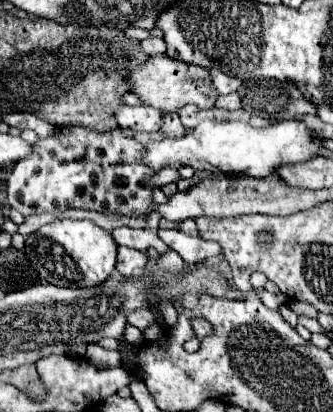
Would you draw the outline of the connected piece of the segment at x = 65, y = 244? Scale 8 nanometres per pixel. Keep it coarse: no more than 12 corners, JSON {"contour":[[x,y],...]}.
{"contour":[[53,220],[25,238],[43,280],[97,286],[117,244],[91,220]]}

